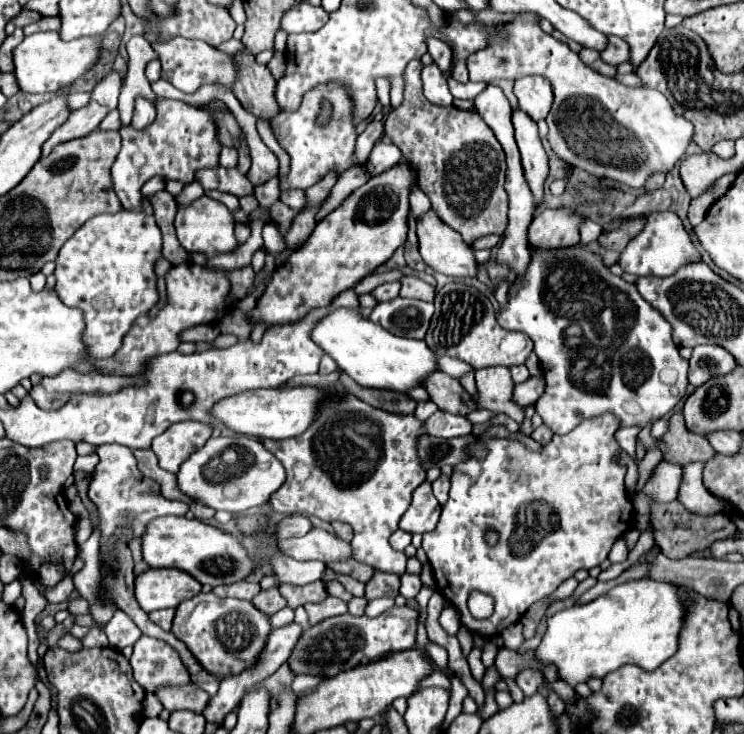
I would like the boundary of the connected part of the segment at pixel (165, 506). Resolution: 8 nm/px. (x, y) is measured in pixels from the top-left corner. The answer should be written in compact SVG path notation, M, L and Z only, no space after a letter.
M117 443L99 445L97 455L99 455L99 463L91 473L91 481L89 481L89 487L87 487L87 497L97 507L97 513L99 513L99 531L101 531L99 569L101 569L103 591L101 591L101 597L97 601L89 603L89 615L93 617L95 625L99 629L103 629L109 623L109 619L115 615L115 611L119 609L113 595L111 595L111 589L107 585L107 573L117 571L117 567L119 567L119 561L111 555L111 549L117 543L129 543L133 537L143 537L143 533L147 529L147 523L157 519L157 517L163 517L163 515L181 517L181 515L185 515L189 511L189 503L165 499L161 495L159 483L145 477L137 469L137 459L135 459L135 455L129 447L117 445Z

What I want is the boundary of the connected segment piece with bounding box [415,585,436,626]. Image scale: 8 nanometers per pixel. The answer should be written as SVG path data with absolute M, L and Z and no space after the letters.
M424 585L421 587L418 595L416 596L416 600L419 604L420 610L421 610L421 615L419 617L420 621L422 621L423 625L425 626L426 623L426 618L427 618L427 605L428 601L431 597L431 595L435 592L436 589L433 589L433 587L425 587Z

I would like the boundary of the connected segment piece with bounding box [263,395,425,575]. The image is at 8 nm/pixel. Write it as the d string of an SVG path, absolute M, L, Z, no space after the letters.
M349 395L345 401L327 401L323 403L317 421L305 435L293 437L293 439L283 439L283 441L271 441L265 439L263 443L281 459L285 471L287 471L287 481L279 491L273 493L273 499L269 501L273 511L279 513L299 513L299 515L313 515L323 521L343 521L349 523L355 531L355 537L351 541L353 549L353 559L365 565L371 565L373 569L381 569L387 573L397 573L401 575L405 571L405 553L399 553L391 549L389 545L389 535L397 531L397 523L401 515L409 507L409 499L413 491L425 481L425 469L421 467L417 459L417 435L423 435L421 431L423 423L415 419L415 415L393 415L381 409L375 409L367 405L365 401Z

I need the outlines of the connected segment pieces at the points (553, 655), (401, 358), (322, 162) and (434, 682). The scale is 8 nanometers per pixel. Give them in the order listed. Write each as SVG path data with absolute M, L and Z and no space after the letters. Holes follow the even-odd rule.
M649 577L629 581L589 603L579 603L551 615L543 639L535 649L535 661L541 665L555 665L559 679L571 687L591 677L603 679L609 671L625 663L653 671L677 651L683 615L685 607L677 599L675 585Z
M335 309L315 323L311 329L311 339L337 363L341 371L345 371L363 387L405 393L407 389L417 387L425 375L437 369L435 355L429 351L425 341L393 335L381 325L361 317L359 309Z
M327 83L317 85L311 91L305 93L303 103L297 111L285 111L279 109L279 113L271 119L271 129L279 145L289 155L289 173L287 177L279 177L281 191L287 189L307 189L315 183L319 183L329 171L335 171L337 179L341 173L349 167L357 165L355 157L355 141L357 141L357 129L353 123L353 97L347 87L341 83ZM327 101L331 105L331 117L325 125L317 123L317 117L321 115L321 103Z
M435 670L433 675L425 677L425 681L421 681L421 689L423 689L423 687L429 687L429 685L431 685L431 687L443 687L445 691L451 691L449 677L439 670Z

